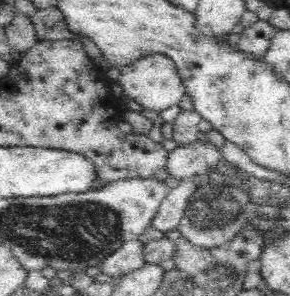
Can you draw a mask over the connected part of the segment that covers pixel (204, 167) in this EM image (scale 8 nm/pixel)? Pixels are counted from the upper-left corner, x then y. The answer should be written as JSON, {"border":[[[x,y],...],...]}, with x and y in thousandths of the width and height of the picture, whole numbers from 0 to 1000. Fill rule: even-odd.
{"border":[[[679,473],[652,490],[614,493],[583,514],[572,571],[586,601],[652,605],[672,591],[714,591],[776,541],[762,503],[731,480],[703,486]]]}

